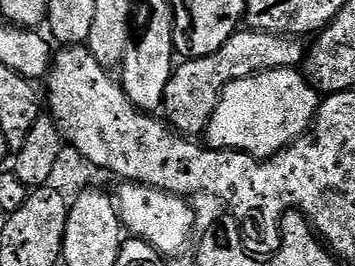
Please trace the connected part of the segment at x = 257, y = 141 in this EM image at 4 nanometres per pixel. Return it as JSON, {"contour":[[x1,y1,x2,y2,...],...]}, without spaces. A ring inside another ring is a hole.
{"contour":[[296,68,268,70,265,74,255,74,231,82,220,93,220,103,206,131,207,145,214,150,234,150,263,160,272,158,299,138,303,138,316,121,316,111,320,109,322,98,317,87,303,73,300,75,300,72]]}

